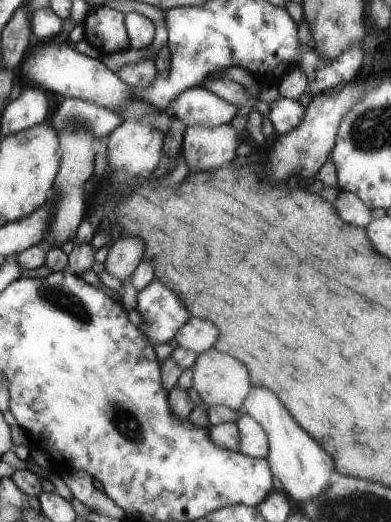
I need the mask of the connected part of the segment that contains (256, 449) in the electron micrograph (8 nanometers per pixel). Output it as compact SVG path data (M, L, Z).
M242 412L236 425L240 430L240 448L237 451L256 459L266 459L269 452L268 436L260 422Z

